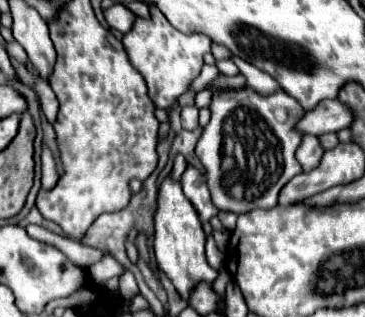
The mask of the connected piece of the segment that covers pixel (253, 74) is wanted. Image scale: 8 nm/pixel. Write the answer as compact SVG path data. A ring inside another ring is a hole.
M231 57L231 61L233 61L233 63L239 67L239 71L245 75L247 85L249 85L251 89L255 89L257 93L269 95L269 93L275 93L277 89L281 89L279 83L277 83L271 75L259 71L255 65L251 65L251 63L247 63L247 61L239 59L239 57Z

